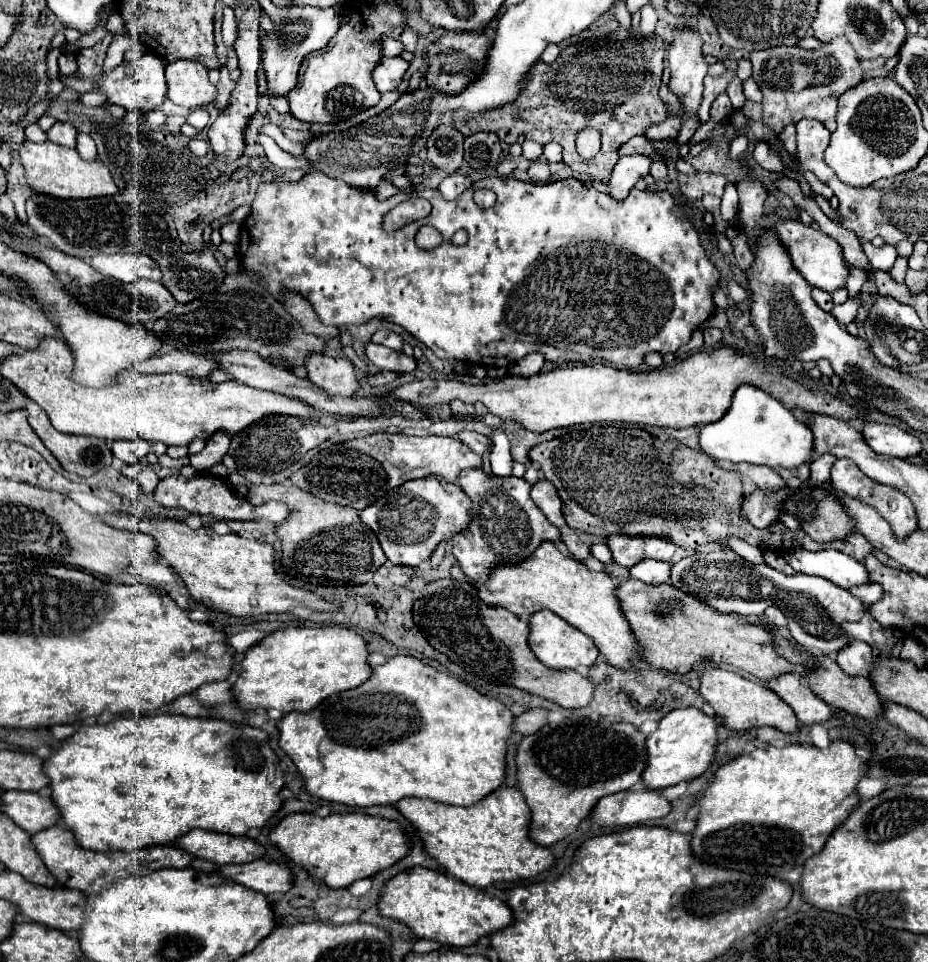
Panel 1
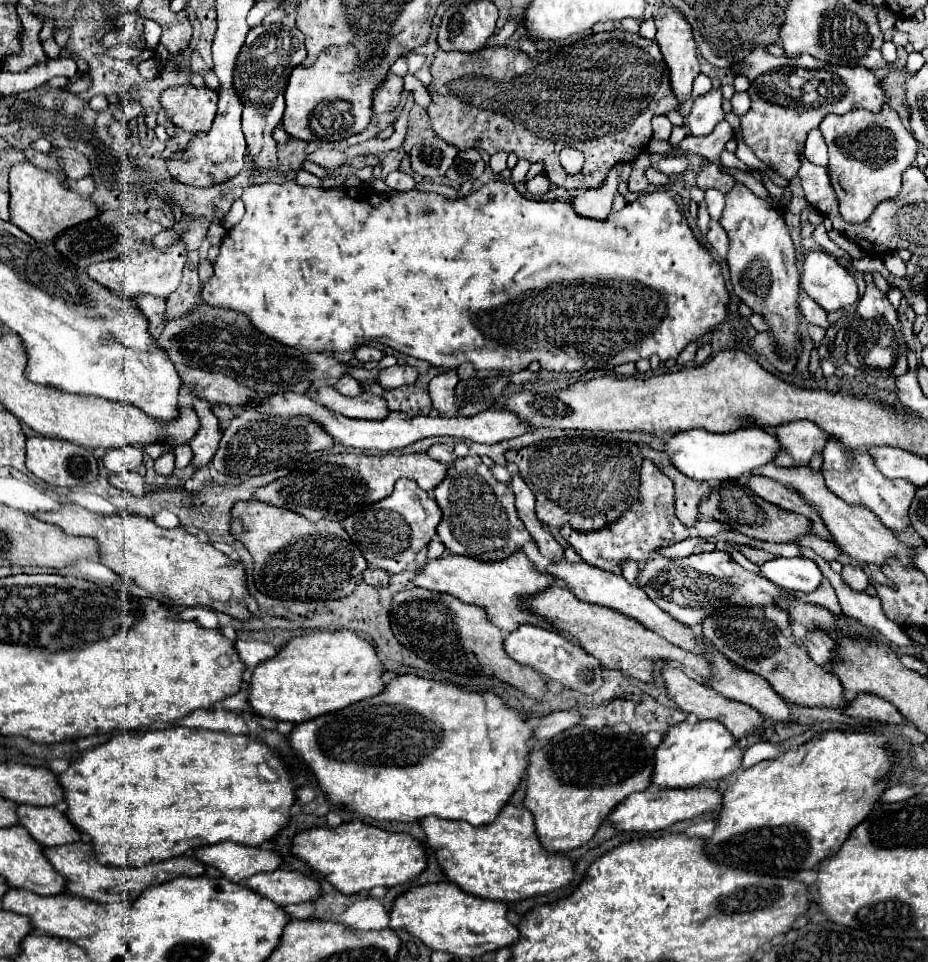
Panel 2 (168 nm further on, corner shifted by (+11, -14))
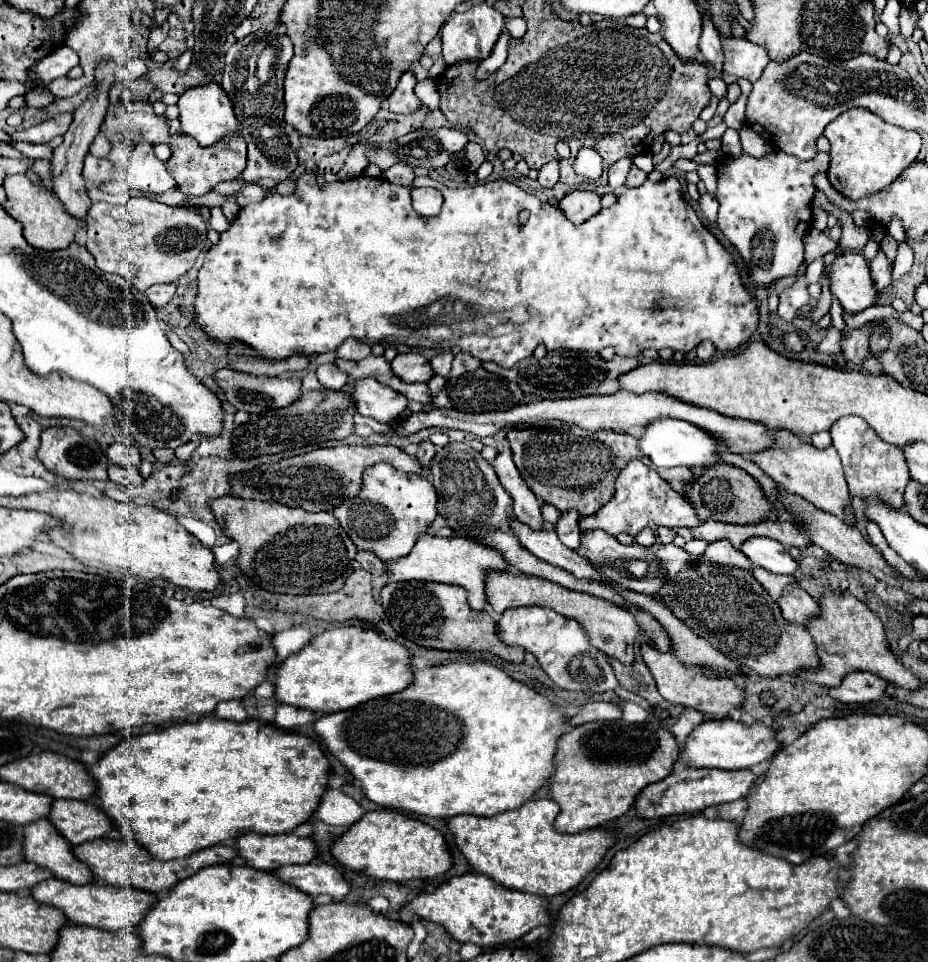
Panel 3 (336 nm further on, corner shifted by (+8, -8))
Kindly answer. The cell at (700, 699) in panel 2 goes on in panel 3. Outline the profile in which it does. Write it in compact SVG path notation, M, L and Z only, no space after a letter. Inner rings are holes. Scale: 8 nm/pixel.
M643 645L641 653L643 653L643 659L645 659L649 671L653 673L653 677L657 681L659 693L667 701L671 701L675 705L697 709L715 719L727 719L731 709L743 707L745 693L743 693L743 689L739 689L735 685L735 681L729 681L729 677L705 677L705 673L693 673L693 669L685 669L685 665L681 665L681 661L677 661L677 657L673 657L673 653L659 653L657 649L653 649L649 645Z

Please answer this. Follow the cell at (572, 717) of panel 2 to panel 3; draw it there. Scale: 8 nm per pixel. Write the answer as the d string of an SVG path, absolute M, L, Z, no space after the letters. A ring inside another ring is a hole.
M587 703L579 709L575 717L569 717L569 725L581 725L601 719L621 719L621 709L613 703Z

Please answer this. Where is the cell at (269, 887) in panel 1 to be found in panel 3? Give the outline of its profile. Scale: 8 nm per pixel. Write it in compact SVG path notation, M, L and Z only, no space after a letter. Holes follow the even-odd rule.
M305 863L305 865L285 865L273 871L283 883L297 887L301 893L319 895L325 893L333 901L343 901L349 893L349 883L343 875L327 863Z

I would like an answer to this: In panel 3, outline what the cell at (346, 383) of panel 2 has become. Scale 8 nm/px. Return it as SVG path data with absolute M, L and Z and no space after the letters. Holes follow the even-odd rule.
M327 363L327 365L317 367L317 377L319 377L319 381L321 381L327 389L333 389L333 391L341 389L341 387L347 383L347 379L349 379L349 375L343 373L343 371L339 371L335 363Z

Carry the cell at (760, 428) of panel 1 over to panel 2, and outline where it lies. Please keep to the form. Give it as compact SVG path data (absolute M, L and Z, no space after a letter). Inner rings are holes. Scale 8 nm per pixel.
M748 425L730 433L710 433L702 429L680 431L666 437L662 443L664 443L664 453L668 455L676 471L688 475L690 479L714 481L714 483L738 479L740 475L770 463L774 455L780 451L776 437L758 425Z

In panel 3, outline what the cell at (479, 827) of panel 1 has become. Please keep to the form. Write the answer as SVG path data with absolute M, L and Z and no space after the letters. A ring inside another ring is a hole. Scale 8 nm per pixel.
M531 799L519 809L495 817L455 815L447 821L447 827L457 849L475 873L483 873L507 889L551 897L577 887L583 877L601 863L605 851L613 845L613 835L599 827L575 835L557 833L553 829L557 813L559 807L555 801Z

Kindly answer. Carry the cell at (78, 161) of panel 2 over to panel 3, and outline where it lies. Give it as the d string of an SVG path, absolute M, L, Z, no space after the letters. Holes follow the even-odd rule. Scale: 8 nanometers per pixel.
M87 153L85 157L85 181L89 185L101 185L101 183L107 183L113 179L113 165L109 159L99 159L99 157L93 157L91 153Z

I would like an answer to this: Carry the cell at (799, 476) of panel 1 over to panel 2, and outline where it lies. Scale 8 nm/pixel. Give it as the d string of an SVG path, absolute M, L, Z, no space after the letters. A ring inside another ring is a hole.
M768 463L766 467L758 469L756 471L758 475L764 475L764 477L770 477L770 479L776 479L778 483L786 485L788 489L794 489L802 495L802 499L812 505L818 515L824 519L828 531L832 533L836 545L848 553L850 557L862 561L862 563L876 563L876 565L882 565L888 557L896 557L900 559L904 565L912 565L912 549L904 543L900 543L890 529L886 529L878 517L866 509L866 507L858 507L858 505L848 505L844 503L842 499L838 499L826 485L824 485L824 477L820 471L814 471L810 465L808 467L778 467L774 463Z

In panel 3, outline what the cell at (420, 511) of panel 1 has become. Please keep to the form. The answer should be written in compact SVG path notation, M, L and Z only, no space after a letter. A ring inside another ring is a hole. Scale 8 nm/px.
M377 463L365 469L361 493L351 501L343 501L333 515L349 537L353 537L357 549L371 551L381 561L395 561L405 557L413 549L413 543L425 535L435 521L437 493L425 477L403 473L389 463Z

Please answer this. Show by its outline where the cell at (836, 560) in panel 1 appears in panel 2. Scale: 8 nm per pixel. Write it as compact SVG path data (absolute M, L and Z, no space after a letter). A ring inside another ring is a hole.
M778 557L778 559L766 561L758 567L760 567L760 573L764 577L768 577L774 585L784 587L788 591L810 593L810 591L818 589L824 579L818 565L804 557L796 557L796 559Z

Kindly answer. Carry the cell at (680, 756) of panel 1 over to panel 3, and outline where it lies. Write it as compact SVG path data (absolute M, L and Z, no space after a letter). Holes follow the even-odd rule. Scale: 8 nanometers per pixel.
M707 719L703 723L699 723L685 739L685 745L681 747L679 759L681 763L685 763L687 767L693 769L749 769L765 759L771 759L773 753L779 749L779 745L775 743L775 731L765 727L763 723L755 723L755 725L743 725L737 723L733 719Z

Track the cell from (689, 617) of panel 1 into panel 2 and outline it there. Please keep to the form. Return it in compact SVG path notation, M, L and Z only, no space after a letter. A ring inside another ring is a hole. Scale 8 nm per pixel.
M550 585L548 589L536 593L536 597L526 597L522 599L522 605L532 611L534 615L548 619L550 623L554 623L560 631L570 633L572 637L576 637L580 641L580 645L594 655L604 667L608 669L618 669L634 679L640 681L652 681L652 665L654 661L662 659L670 659L670 661L678 661L684 667L696 671L696 675L704 675L710 677L712 669L710 663L698 655L692 655L690 651L684 651L680 647L674 647L672 643L666 643L666 639L662 639L660 635L644 629L638 621L628 619L626 615L620 615L614 609L602 607L602 605L592 605L586 601L580 601L570 589L558 587L558 585Z

